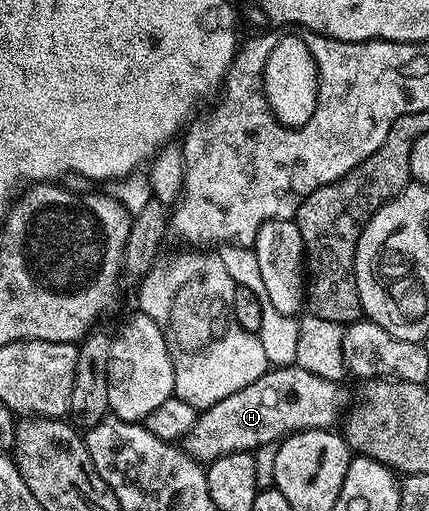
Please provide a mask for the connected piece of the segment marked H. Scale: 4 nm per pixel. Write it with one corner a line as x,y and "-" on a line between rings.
298,366
272,367
264,376
257,378
257,382
249,382
245,390
237,390
237,394
229,394
229,398
221,398
221,402
202,409
195,417
193,430
189,430
189,434
183,437
181,447
191,459
210,462
225,454
254,453
256,450
266,449
292,432
302,432
304,428
330,429
334,425
331,423
340,419
341,409
344,407
338,387
340,385
336,381
318,377

